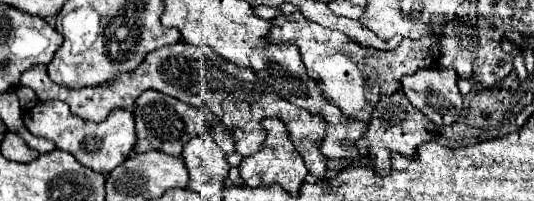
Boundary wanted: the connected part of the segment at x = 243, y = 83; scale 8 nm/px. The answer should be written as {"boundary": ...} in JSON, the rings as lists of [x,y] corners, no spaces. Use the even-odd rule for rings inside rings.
{"boundary":[[[177,42],[173,46],[165,46],[159,48],[151,54],[147,54],[145,62],[135,70],[135,72],[127,72],[123,76],[119,76],[113,84],[107,86],[95,86],[95,88],[81,88],[81,90],[71,90],[71,88],[63,88],[55,82],[51,82],[47,78],[47,70],[43,64],[27,70],[21,78],[23,86],[29,86],[35,90],[39,100],[63,100],[71,106],[71,112],[83,120],[91,120],[91,122],[103,122],[111,110],[115,108],[123,108],[123,110],[131,110],[131,106],[135,104],[135,98],[143,92],[143,90],[159,90],[163,94],[171,94],[187,104],[199,106],[197,102],[201,102],[201,106],[207,106],[221,124],[225,124],[235,140],[235,152],[239,152],[241,156],[251,156],[259,150],[259,146],[263,144],[265,138],[265,130],[261,130],[261,118],[279,118],[291,138],[295,148],[299,150],[299,154],[305,160],[305,166],[309,168],[309,172],[313,176],[317,176],[319,180],[325,178],[325,158],[321,156],[317,142],[323,138],[325,134],[325,122],[311,114],[309,110],[303,110],[299,106],[287,104],[285,100],[281,100],[279,96],[275,96],[273,92],[267,90],[267,86],[259,80],[259,76],[251,70],[251,68],[239,68],[233,62],[227,62],[225,58],[217,56],[217,54],[207,54],[203,56],[201,52],[197,52],[197,46],[187,44],[187,42]]]}

